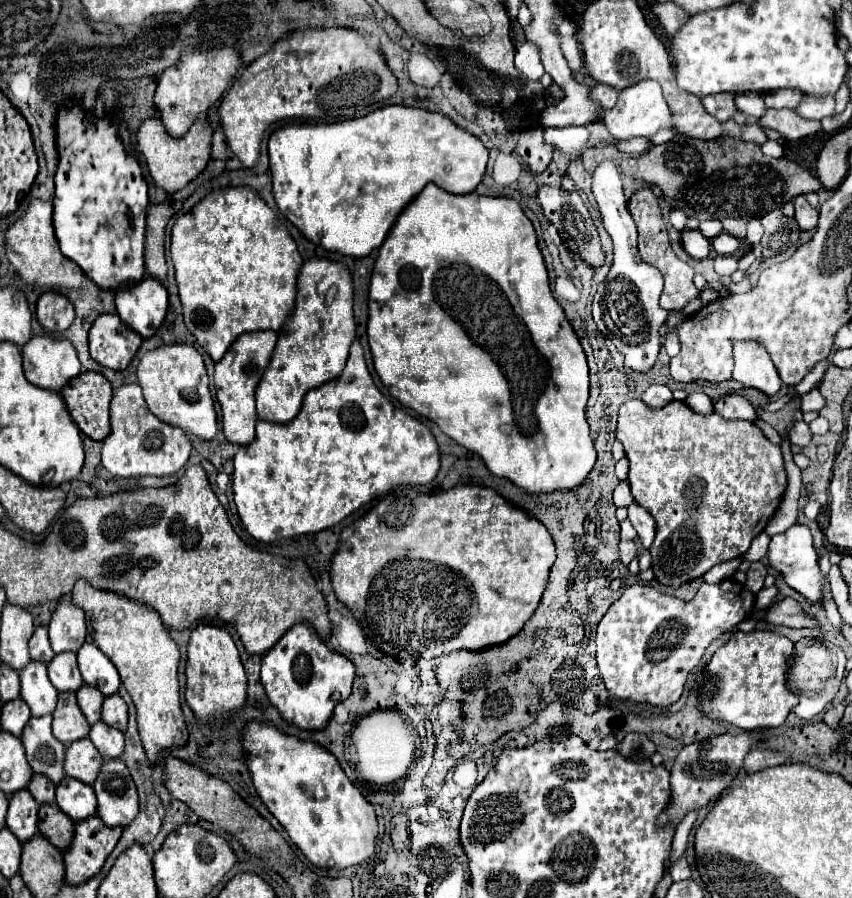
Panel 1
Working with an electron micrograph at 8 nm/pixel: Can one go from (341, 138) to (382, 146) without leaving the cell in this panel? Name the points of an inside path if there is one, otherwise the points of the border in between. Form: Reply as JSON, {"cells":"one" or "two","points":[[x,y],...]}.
{"cells":"one","points":[[361,146]]}

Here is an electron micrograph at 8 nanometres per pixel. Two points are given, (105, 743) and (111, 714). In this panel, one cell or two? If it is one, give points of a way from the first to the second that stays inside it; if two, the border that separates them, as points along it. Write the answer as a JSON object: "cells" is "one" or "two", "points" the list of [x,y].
{"cells":"two","points":[[101,720],[104,723],[106,723],[106,725],[114,727],[114,729],[119,729],[123,732]]}

